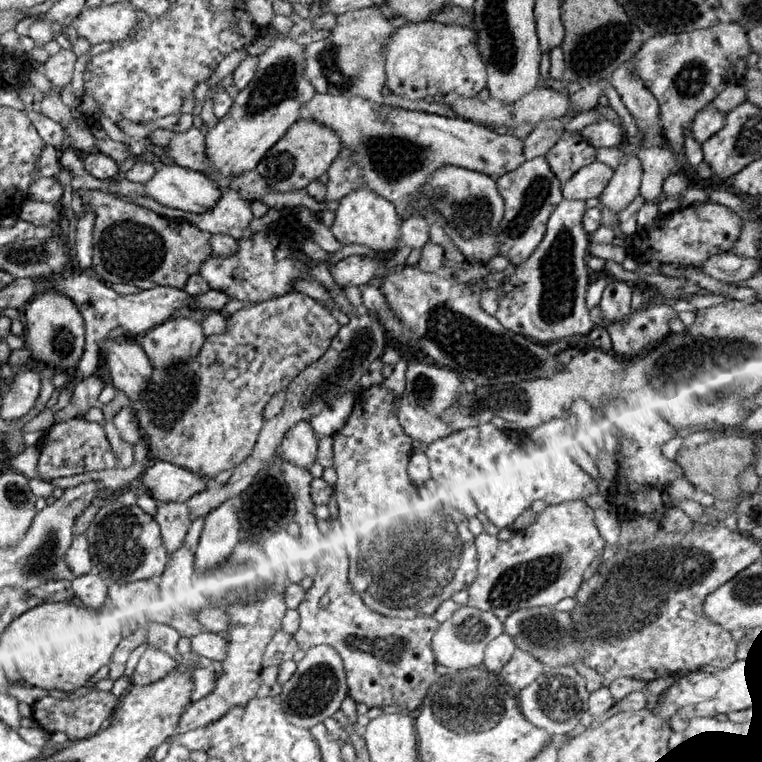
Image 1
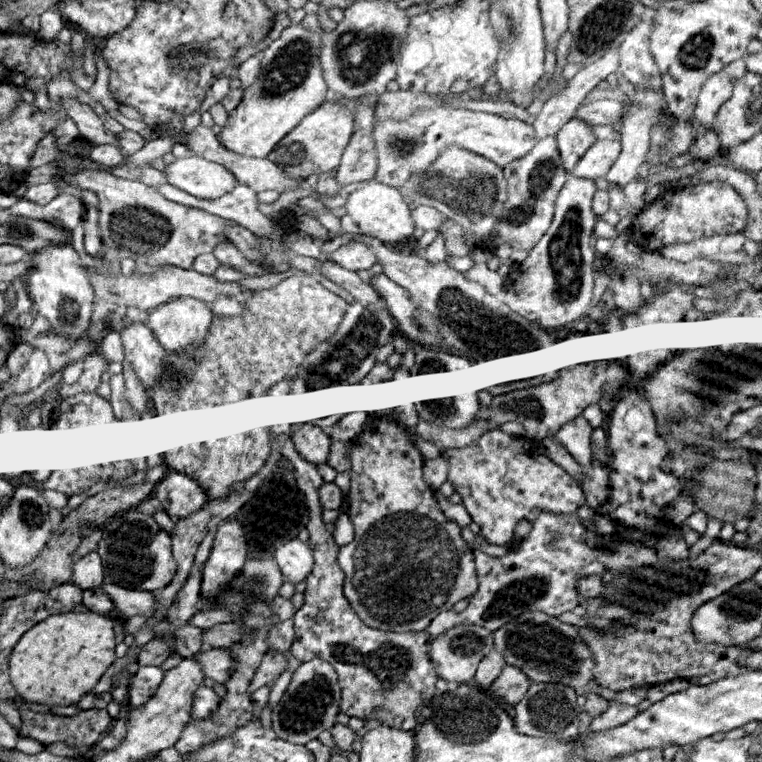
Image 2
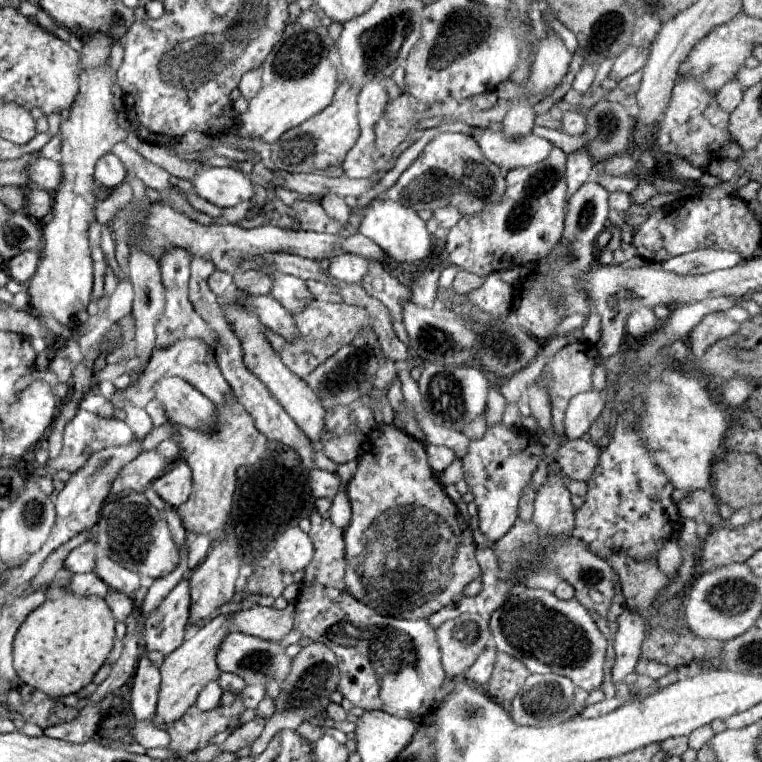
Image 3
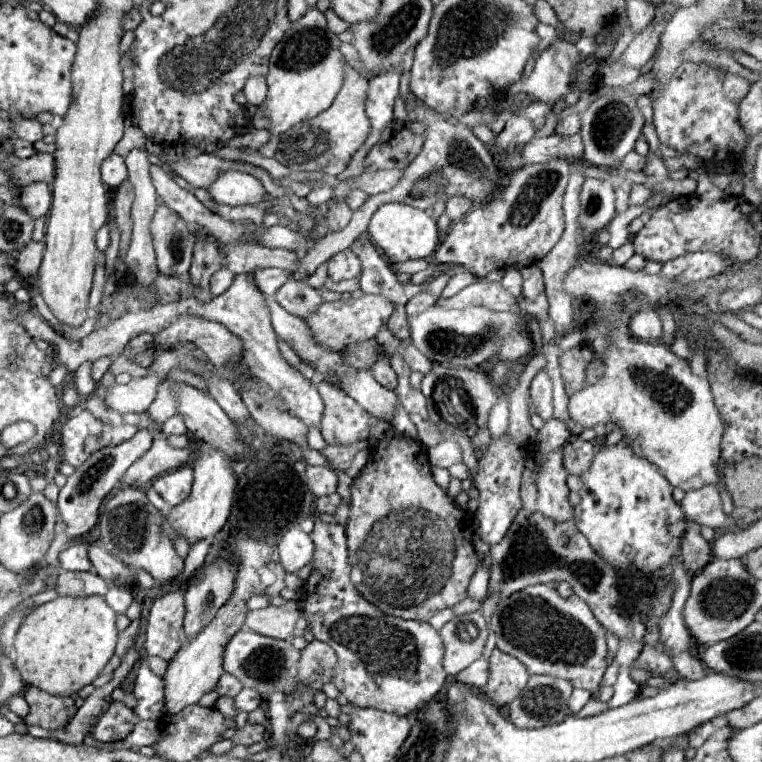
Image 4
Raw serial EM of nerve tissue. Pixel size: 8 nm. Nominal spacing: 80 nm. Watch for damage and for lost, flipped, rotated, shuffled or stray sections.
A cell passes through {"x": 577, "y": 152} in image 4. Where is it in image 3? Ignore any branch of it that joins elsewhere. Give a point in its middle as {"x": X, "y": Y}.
{"x": 519, "y": 153}

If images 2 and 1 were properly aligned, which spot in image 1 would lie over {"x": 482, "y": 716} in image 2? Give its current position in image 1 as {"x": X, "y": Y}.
{"x": 489, "y": 703}

